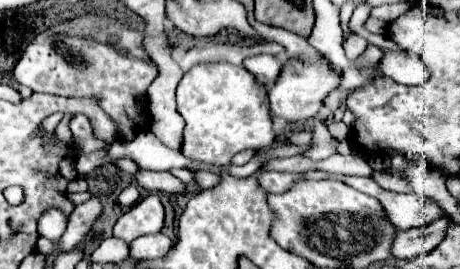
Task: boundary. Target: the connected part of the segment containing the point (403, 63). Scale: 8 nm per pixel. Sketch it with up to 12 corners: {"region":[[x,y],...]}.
{"region":[[382,48],[378,68],[420,86],[430,72],[416,54]]}

